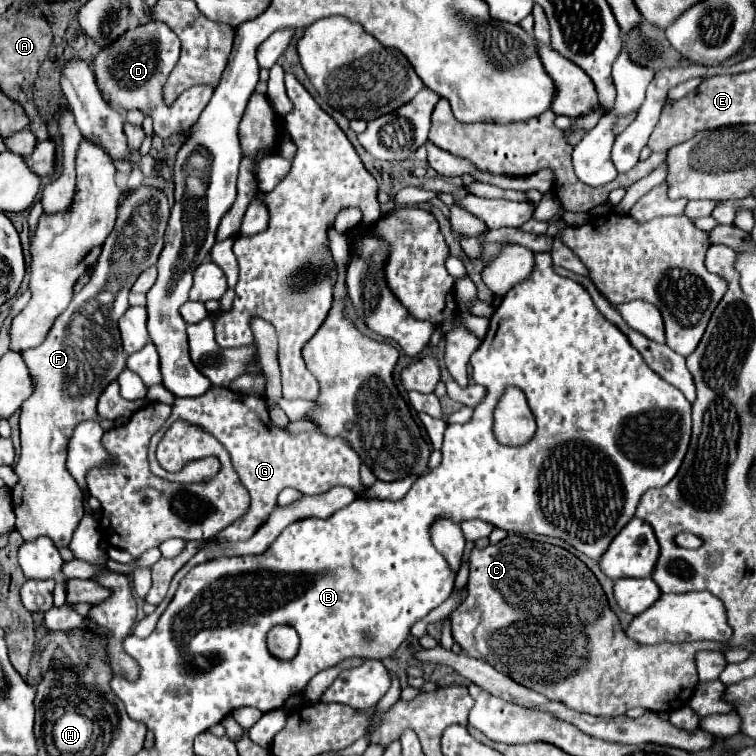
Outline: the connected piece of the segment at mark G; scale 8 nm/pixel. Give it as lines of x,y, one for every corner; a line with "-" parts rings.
212,387
206,395
200,397
178,397
176,403
172,405
172,415
164,423
164,427
150,439
150,449
148,449
148,461
150,469
156,477
168,479
168,481
178,481
178,483
198,483
198,481
208,481
214,477
218,471
218,463
188,463
180,473
166,473
156,461
156,445
166,433
166,429
174,421
188,421
192,425
200,425
206,433
214,435
230,453
230,461
238,477
242,479
242,485
248,489
252,495
252,505
248,513
238,519
238,523
226,527
224,531
218,533
218,541
246,541
250,539
258,527
270,517
270,513
276,507
276,497
284,487
296,487
302,493
316,495
324,493
328,489
336,486
346,486
356,494
364,491
364,485
360,481
360,459
356,465
356,453
350,449
348,443
330,437
324,437
320,433
301,432
298,435
290,435
286,429
280,429
273,424
269,412
266,411
266,400
256,395
240,395
228,389

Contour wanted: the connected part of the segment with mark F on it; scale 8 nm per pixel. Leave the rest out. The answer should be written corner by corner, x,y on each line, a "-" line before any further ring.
150,187
128,193
120,201
116,225
102,247
88,285
76,293
68,309
58,315
44,343
22,353
36,381
36,391
26,399
20,413
22,451
14,467
20,481
12,489
16,527
24,541
34,541
44,535
50,537
58,549
68,547
78,519
84,515
82,491
66,471
68,441
80,421
98,421
104,431
114,427
112,421
98,415
96,401
126,367
118,319
128,309
128,293
134,281
146,267
156,263
164,247
168,215
170,205
164,193

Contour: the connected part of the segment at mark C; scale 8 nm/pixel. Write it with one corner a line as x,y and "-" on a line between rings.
508,533
508,537
496,545
472,549
466,589
466,599
450,615
452,635
462,651
578,713
616,717
632,707
644,707
656,713
680,709
688,705
698,685
694,655
700,649
716,649
716,643
642,645
626,637
624,631
620,631
620,621
610,609
602,585
576,555
550,543
524,539
516,533

